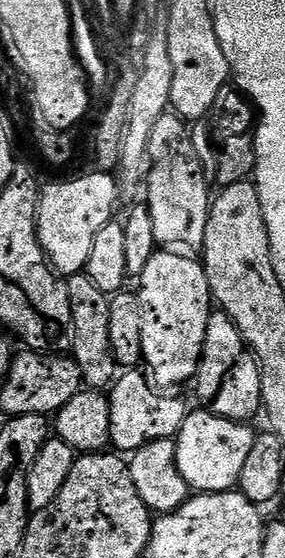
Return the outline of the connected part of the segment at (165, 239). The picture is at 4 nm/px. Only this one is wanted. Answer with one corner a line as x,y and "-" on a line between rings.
175,113
158,117
154,124
154,129
150,132
148,150
150,166
146,180
146,205
150,209
150,218
154,220
154,237
157,244
175,245
180,249
200,249
203,248
206,237
210,179
206,174
205,164
203,167
196,156
196,147
192,144
188,127
189,124

